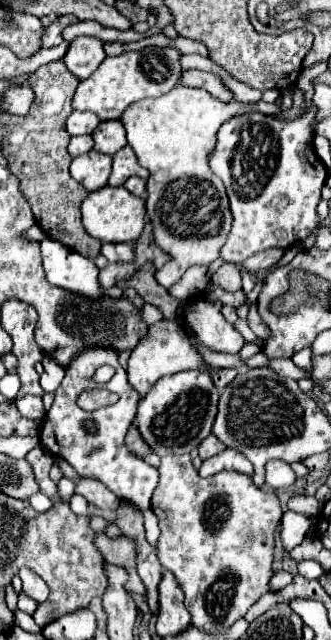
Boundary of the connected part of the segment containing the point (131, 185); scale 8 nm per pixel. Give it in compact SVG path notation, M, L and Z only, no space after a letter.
M131 177L123 187L125 187L127 191L131 191L133 195L137 195L137 197L145 195L145 179L141 179L141 177Z

